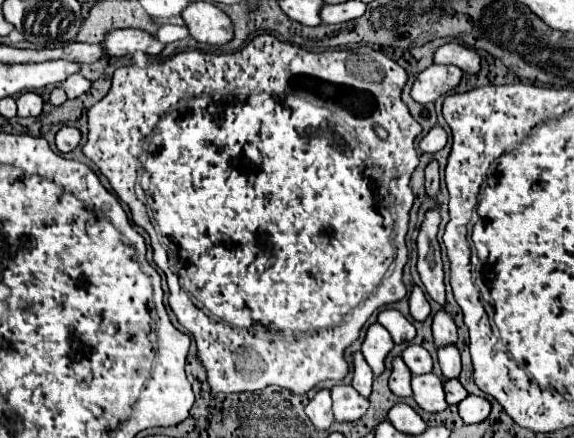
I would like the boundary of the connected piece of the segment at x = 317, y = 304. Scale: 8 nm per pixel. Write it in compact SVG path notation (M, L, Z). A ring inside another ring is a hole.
M258 34L242 50L238 50L234 54L210 54L199 50L188 50L174 54L172 58L168 58L164 62L148 64L144 68L122 66L112 76L110 92L88 110L88 140L82 146L82 152L86 158L90 158L100 168L100 172L108 178L110 186L114 188L116 196L130 208L134 224L142 226L150 234L152 248L154 248L154 262L158 268L164 270L164 274L168 278L170 308L176 314L178 322L194 336L194 340L198 344L198 356L208 370L208 384L214 392L230 394L230 392L244 392L244 390L260 390L264 386L276 384L276 386L288 388L296 394L304 394L310 388L314 388L318 382L324 382L324 380L340 382L348 372L348 364L344 360L344 348L350 346L358 338L360 328L366 324L370 314L376 308L390 305L406 296L407 290L402 277L409 252L405 237L409 229L410 206L412 206L412 200L415 199L412 190L408 188L408 180L418 166L414 138L422 130L422 126L410 116L408 106L400 100L400 92L402 92L406 80L408 80L408 76L392 58L388 58L382 52L376 52L368 46L358 46L354 50L326 50L326 52L316 54L316 52L300 46L280 42L280 39L272 34ZM230 84L244 86L244 88L226 90ZM141 173L144 173L144 194L146 194L148 210L136 198L136 192L134 192L134 186L136 186ZM178 278L180 278L180 284L184 286L184 290L188 290L200 306L208 308L214 316L218 316L224 322L214 322L210 316L206 316L190 300L190 296L180 288ZM344 318L348 318L348 330L328 330L328 326L340 326L340 322L344 322ZM256 326L264 326L268 330L280 330L284 334L294 334L294 336L298 334L298 336L294 340L282 340L282 338L260 340L252 332L252 328L256 328Z

